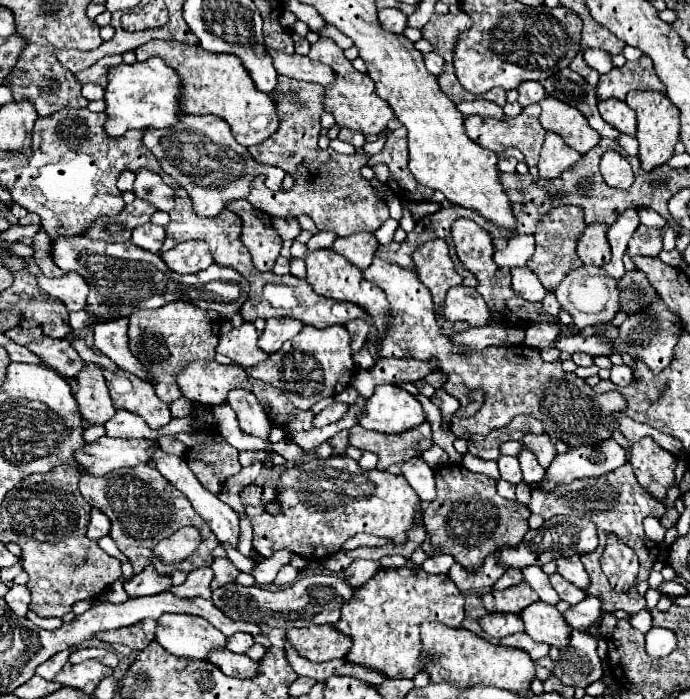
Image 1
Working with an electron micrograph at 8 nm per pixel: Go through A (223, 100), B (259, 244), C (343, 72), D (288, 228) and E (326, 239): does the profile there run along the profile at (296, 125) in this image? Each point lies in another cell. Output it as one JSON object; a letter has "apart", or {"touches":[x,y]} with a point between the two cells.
{"A":{"touches":[276,128]},"B":{"touches":[257,208]},"C":{"touches":[324,99]},"D":{"touches":[282,217]},"E":{"touches":[329,230]}}

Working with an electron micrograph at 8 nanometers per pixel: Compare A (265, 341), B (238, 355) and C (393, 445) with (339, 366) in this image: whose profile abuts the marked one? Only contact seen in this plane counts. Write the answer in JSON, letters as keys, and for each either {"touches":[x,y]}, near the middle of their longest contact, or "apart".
{"A":{"touches":[287,341]},"B":{"touches":[259,363]},"C":"apart"}

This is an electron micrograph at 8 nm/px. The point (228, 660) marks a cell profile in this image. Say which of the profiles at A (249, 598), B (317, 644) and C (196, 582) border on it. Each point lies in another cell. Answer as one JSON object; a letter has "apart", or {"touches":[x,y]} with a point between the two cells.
{"A":"apart","B":"apart","C":"apart"}

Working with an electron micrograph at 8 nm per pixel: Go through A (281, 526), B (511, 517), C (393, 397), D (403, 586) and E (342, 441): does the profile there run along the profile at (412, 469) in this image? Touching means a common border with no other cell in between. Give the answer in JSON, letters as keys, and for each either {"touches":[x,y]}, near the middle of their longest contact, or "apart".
{"A":{"touches":[412,488]},"B":{"touches":[435,487]},"C":"apart","D":"apart","E":"apart"}

